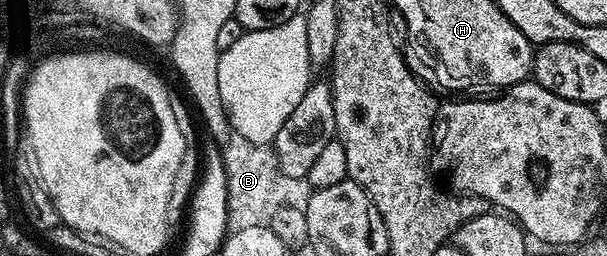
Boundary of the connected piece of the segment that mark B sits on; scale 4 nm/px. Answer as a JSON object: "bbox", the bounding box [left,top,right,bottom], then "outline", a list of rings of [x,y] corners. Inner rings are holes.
{"bbox":[222,132,301,232],"outline":[[[235,132],[222,146],[226,174],[226,208],[228,209],[228,229],[242,232],[242,228],[266,226],[278,212],[278,208],[295,203],[300,194],[301,179],[284,175],[280,162],[271,145],[259,146],[246,136]]]}

